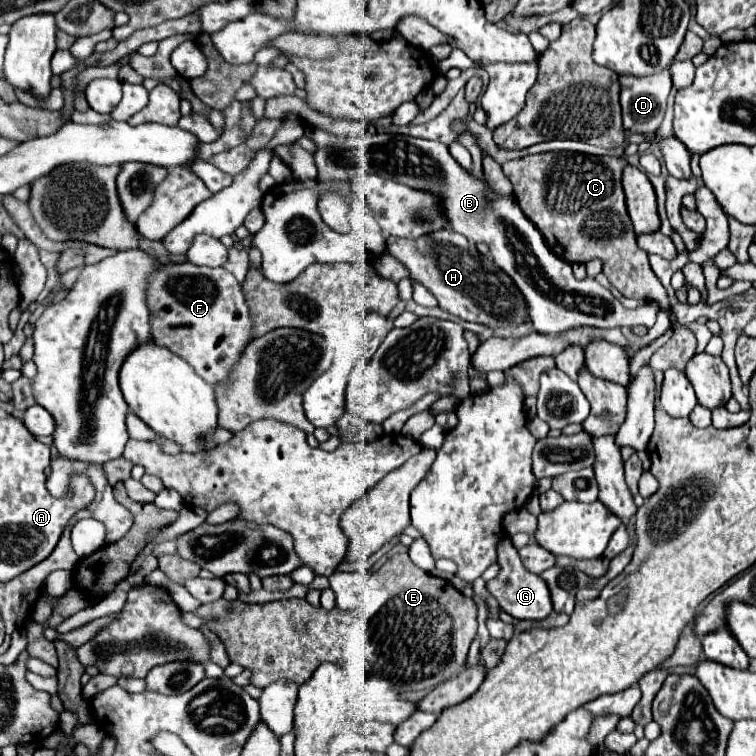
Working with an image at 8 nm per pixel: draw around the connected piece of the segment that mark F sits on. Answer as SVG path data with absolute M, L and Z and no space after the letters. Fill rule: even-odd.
M190 262L162 266L158 272L152 274L148 286L148 308L152 340L156 344L166 346L184 360L188 360L210 386L228 384L232 370L240 360L240 354L246 350L246 344L254 338L254 322L250 318L250 310L244 300L240 282L226 268L208 268Z

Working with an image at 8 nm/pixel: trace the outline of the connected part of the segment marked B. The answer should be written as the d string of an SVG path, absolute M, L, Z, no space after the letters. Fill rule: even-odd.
M306 126L304 136L316 144L314 160L320 180L350 180L358 174L372 172L420 188L422 192L434 192L440 196L440 210L448 226L466 236L470 242L484 242L498 268L502 268L514 284L520 288L524 302L528 304L528 316L534 330L542 334L558 334L576 326L648 326L652 328L660 312L660 304L644 302L634 310L624 308L604 286L594 278L576 280L566 260L558 258L548 246L542 232L532 224L518 208L512 196L498 196L490 190L488 180L464 170L448 152L446 144L430 142L424 138L412 138L404 134L364 134L342 138L322 128ZM356 156L356 160L352 160Z

